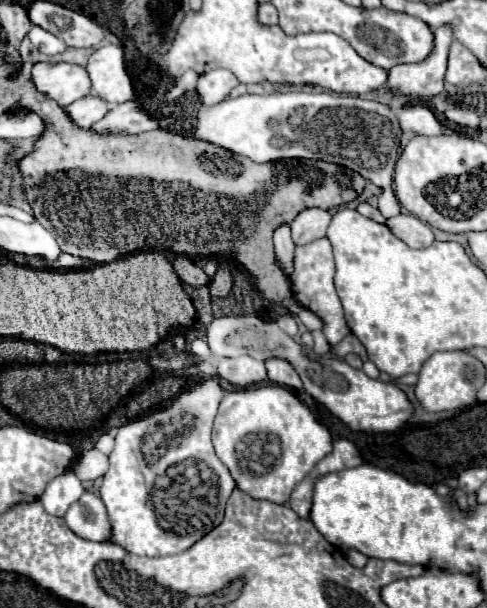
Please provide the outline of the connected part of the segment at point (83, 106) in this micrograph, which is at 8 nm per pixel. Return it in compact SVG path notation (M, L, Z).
M90 94L90 96L80 98L80 100L66 106L66 110L68 110L70 118L74 120L74 124L78 124L82 128L90 128L98 120L102 120L110 112L110 108L112 108L112 104L108 104L98 94Z

